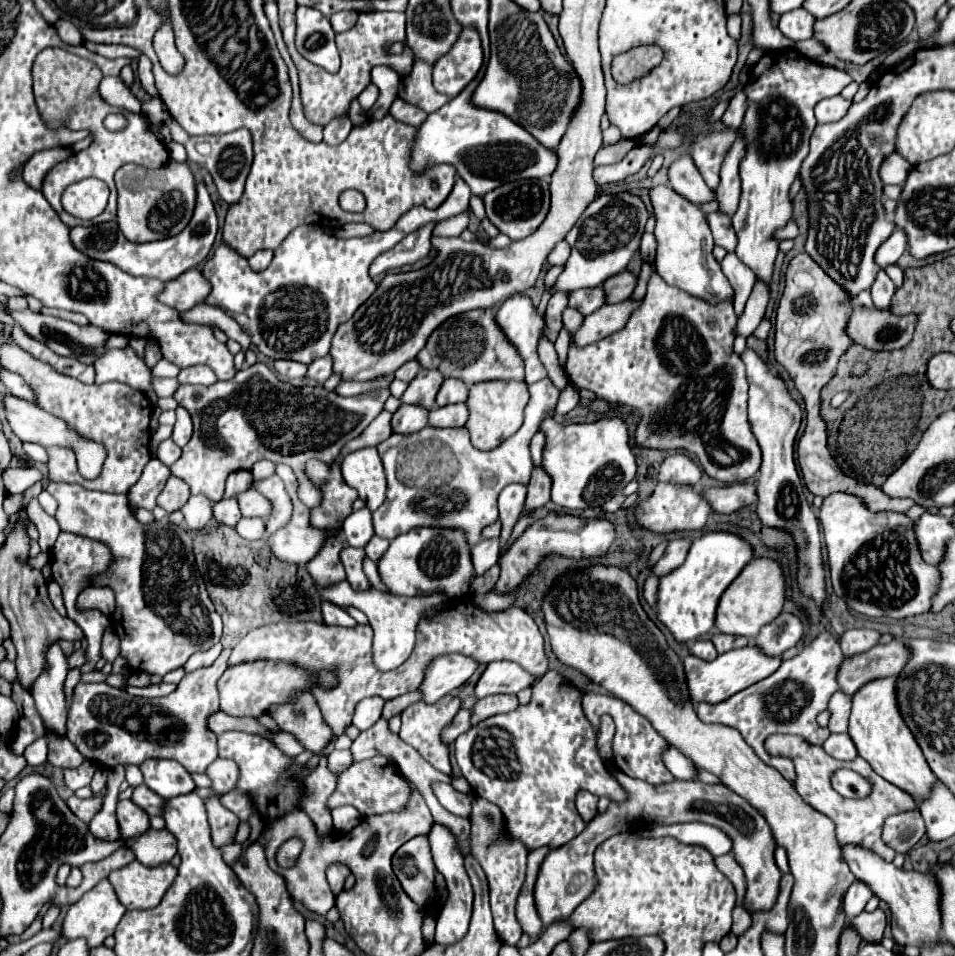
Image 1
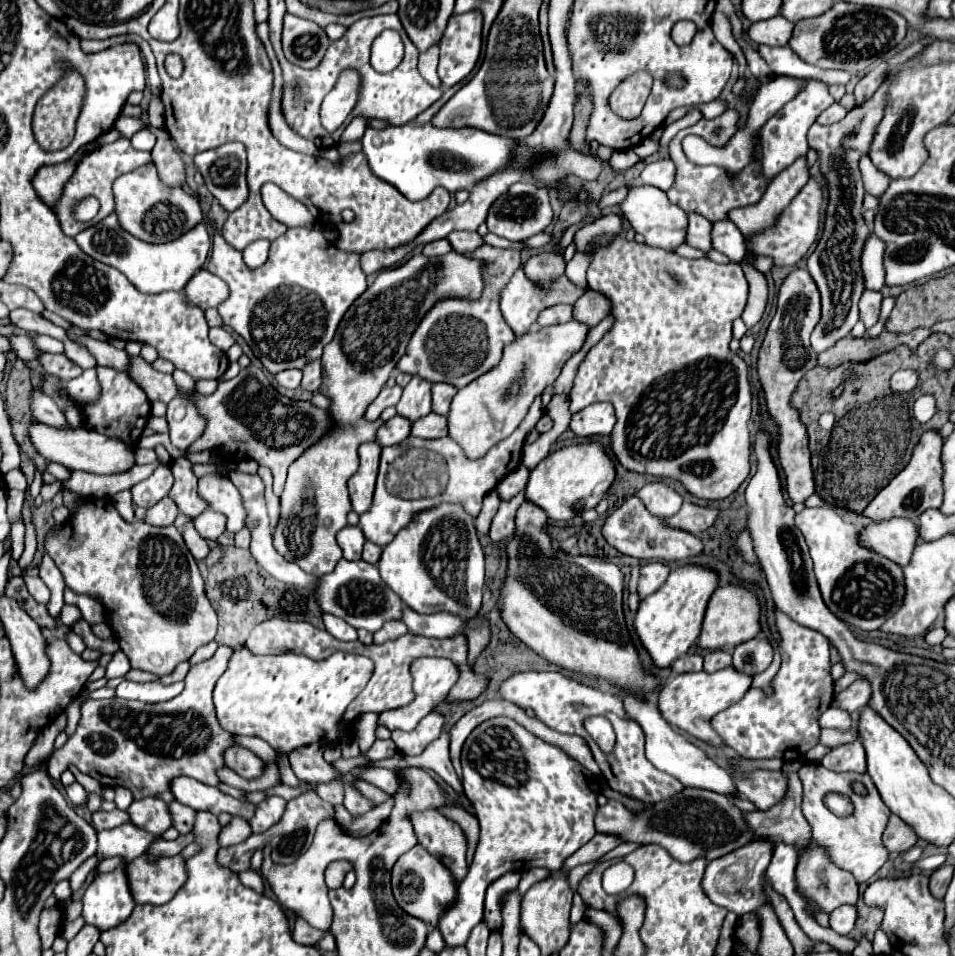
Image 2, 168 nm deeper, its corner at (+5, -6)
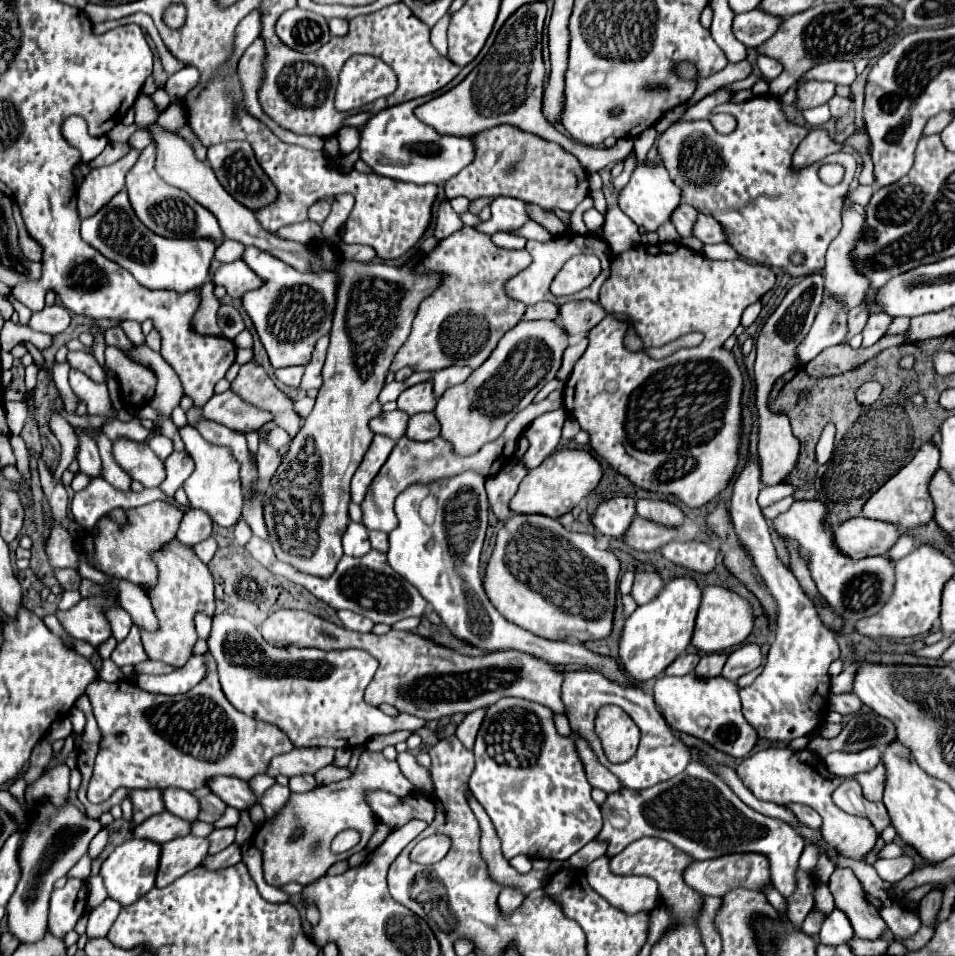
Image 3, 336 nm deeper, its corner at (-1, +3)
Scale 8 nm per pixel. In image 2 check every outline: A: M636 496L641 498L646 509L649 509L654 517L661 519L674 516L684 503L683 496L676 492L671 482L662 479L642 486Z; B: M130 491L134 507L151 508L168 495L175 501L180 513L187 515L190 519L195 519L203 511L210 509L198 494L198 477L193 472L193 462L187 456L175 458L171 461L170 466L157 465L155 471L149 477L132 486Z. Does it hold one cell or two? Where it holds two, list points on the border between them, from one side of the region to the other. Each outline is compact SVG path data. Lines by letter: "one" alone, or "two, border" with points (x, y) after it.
A: one
B: two, border (169, 466), (173, 483), (168, 494)

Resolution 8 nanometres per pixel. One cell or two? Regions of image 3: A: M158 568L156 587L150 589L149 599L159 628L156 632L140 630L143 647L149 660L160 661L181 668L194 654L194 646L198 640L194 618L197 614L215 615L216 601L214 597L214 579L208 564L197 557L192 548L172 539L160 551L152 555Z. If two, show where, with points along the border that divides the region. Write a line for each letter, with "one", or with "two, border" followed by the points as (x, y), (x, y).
A: one

